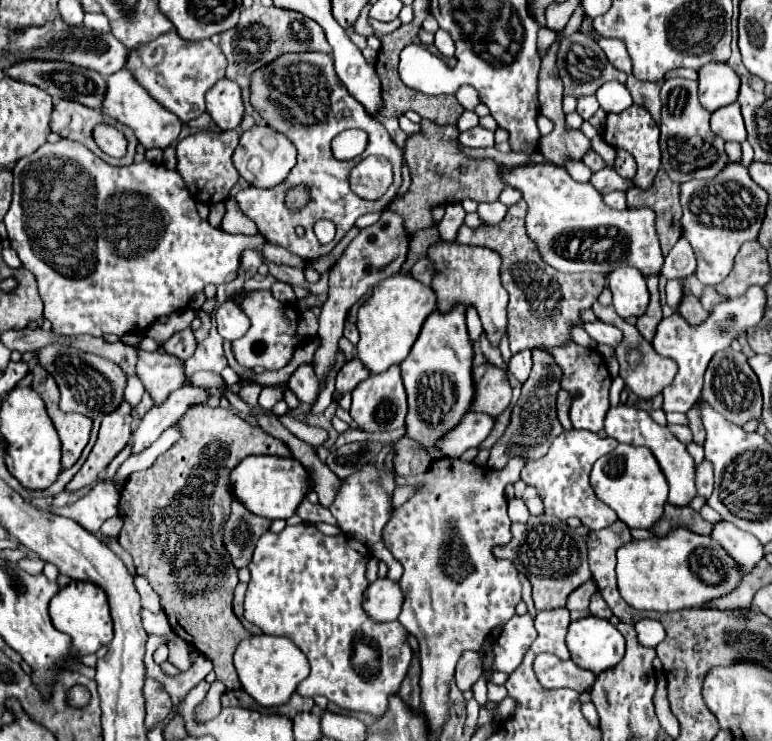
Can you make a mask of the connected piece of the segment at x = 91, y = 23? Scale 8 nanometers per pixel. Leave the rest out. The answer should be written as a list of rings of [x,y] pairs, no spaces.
[[[86,13],[86,15],[84,15],[84,25],[86,25],[88,29],[98,31],[98,33],[108,33],[108,31],[110,31],[108,19],[106,19],[102,13]]]

